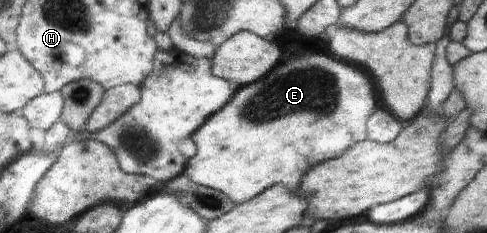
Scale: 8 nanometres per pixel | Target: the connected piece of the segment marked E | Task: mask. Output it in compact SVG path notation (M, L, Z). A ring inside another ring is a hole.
M310 54L296 64L283 62L274 66L266 78L244 85L224 108L214 113L202 130L194 133L196 154L186 166L186 175L196 184L204 184L227 194L234 202L245 203L264 193L274 185L284 185L286 190L295 192L305 174L317 164L337 159L349 152L358 140L366 138L366 118L376 110L376 100L368 78L352 66L338 64L330 56Z

